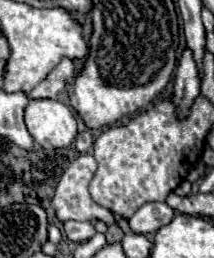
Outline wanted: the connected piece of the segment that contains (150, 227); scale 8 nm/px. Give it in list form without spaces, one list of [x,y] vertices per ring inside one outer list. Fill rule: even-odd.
[[[150,202],[138,208],[136,214],[128,220],[128,224],[132,232],[148,234],[148,232],[156,232],[158,228],[170,224],[172,218],[174,218],[174,210],[170,206],[166,206],[164,202]]]

